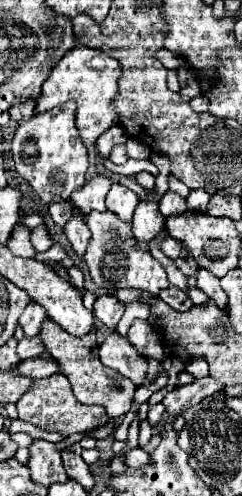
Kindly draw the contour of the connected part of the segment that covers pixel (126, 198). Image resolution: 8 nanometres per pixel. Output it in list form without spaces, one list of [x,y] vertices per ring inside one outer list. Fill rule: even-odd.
[[[113,184],[107,194],[107,200],[105,200],[107,210],[117,214],[123,222],[131,222],[131,216],[133,216],[133,210],[137,204],[139,204],[137,194],[121,184]]]

